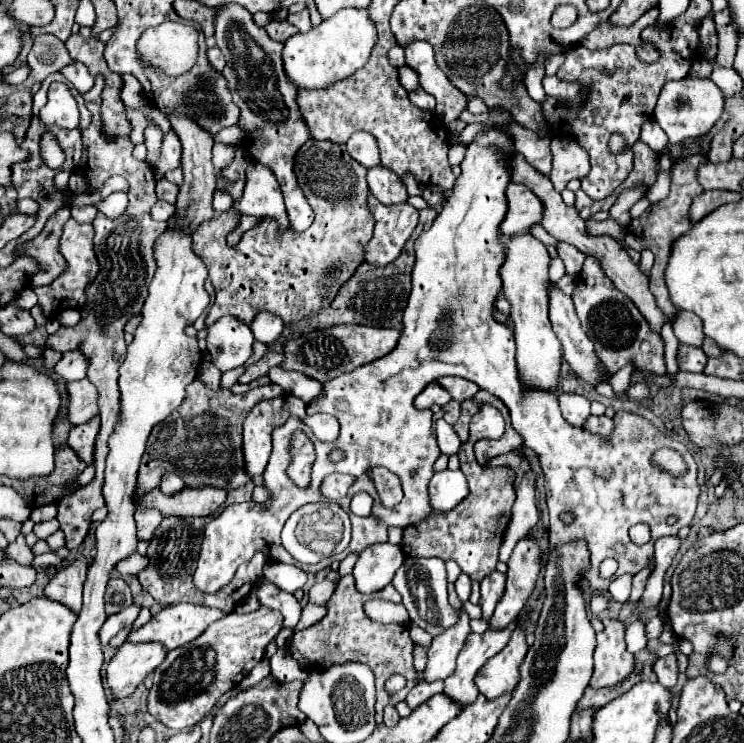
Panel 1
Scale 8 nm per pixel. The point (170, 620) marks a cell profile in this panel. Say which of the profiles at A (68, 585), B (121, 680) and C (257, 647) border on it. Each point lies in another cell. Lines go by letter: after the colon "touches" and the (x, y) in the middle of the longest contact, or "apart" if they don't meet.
A: apart
B: touches (149, 641)
C: touches (198, 635)

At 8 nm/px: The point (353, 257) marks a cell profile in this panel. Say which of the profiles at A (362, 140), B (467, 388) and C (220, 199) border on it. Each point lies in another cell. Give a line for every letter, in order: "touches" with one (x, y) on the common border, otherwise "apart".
A: touches (354, 158)
B: apart
C: touches (224, 211)

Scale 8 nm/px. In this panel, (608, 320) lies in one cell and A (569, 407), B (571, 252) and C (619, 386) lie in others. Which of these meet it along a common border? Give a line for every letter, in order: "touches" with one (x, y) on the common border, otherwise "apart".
A: apart
B: touches (582, 268)
C: touches (632, 372)

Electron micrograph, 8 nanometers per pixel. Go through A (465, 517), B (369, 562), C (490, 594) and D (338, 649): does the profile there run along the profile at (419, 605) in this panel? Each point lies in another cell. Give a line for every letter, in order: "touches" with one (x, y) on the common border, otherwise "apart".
A: touches (426, 556)
B: touches (398, 569)
C: apart
D: touches (398, 592)

